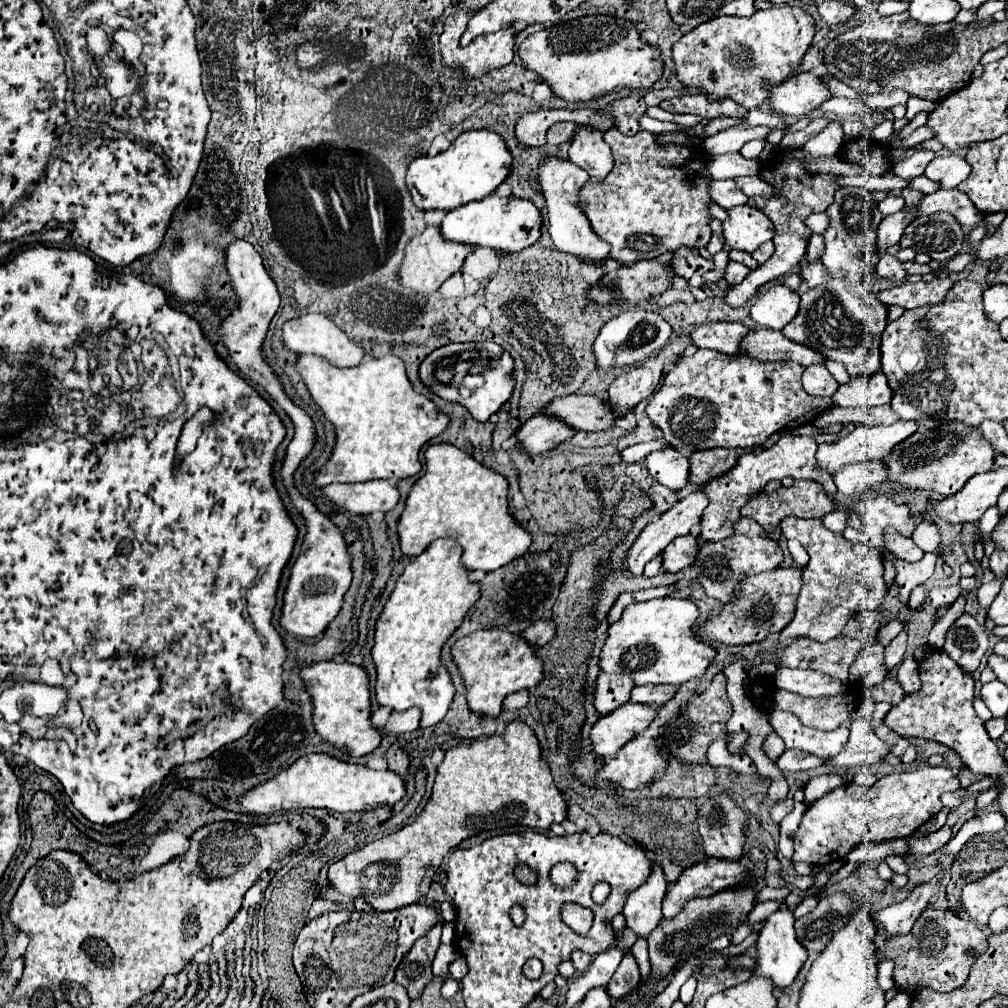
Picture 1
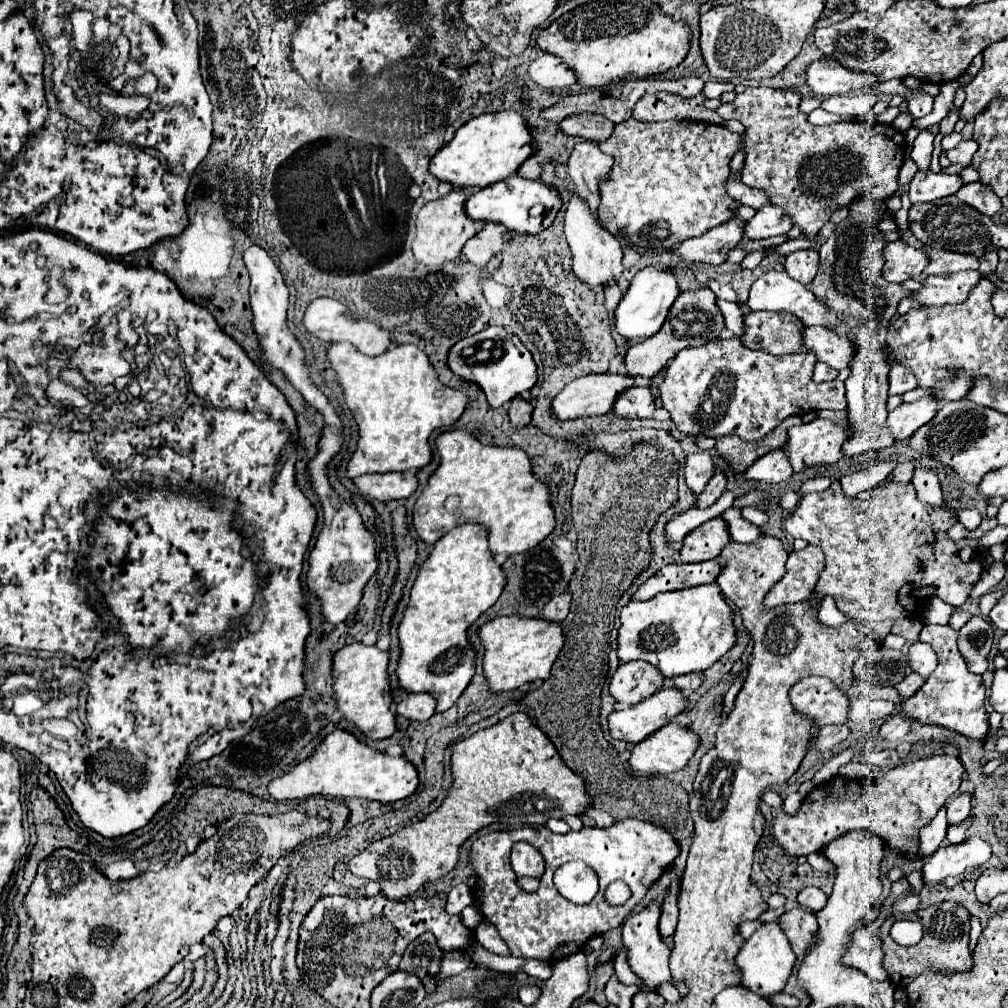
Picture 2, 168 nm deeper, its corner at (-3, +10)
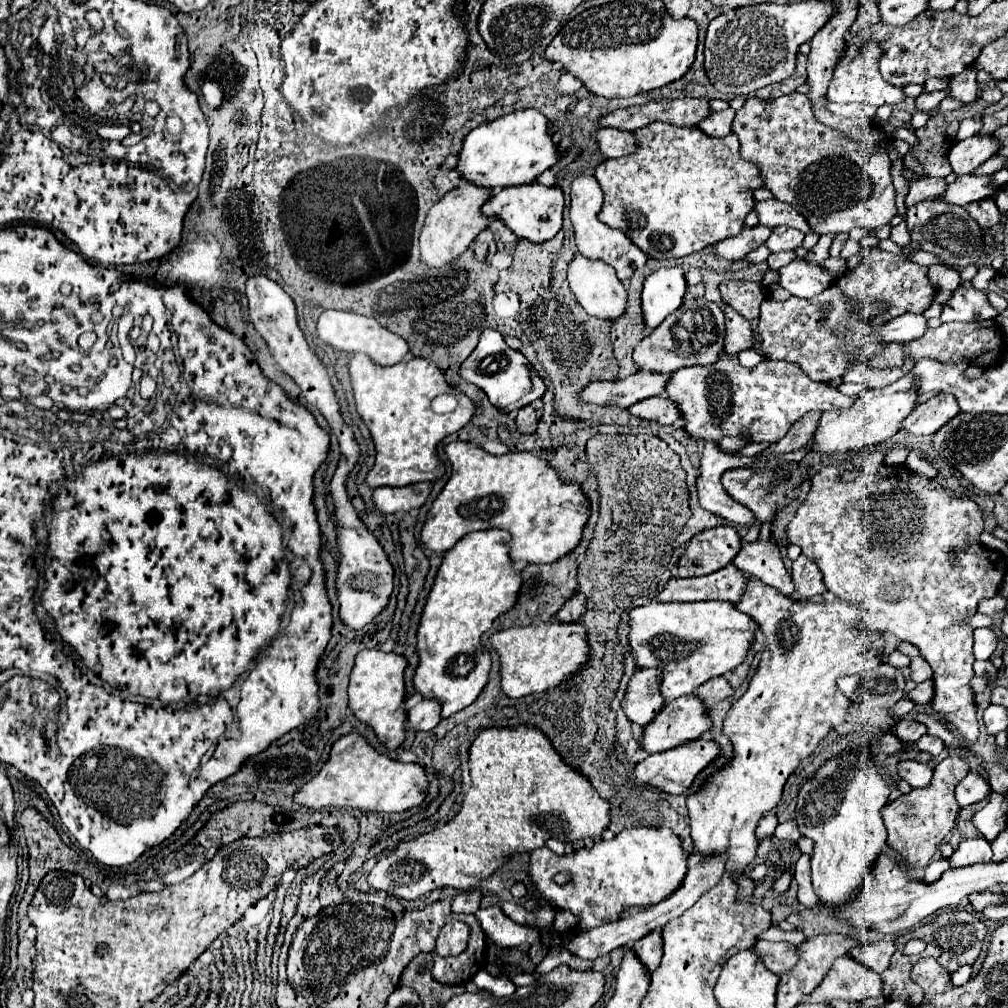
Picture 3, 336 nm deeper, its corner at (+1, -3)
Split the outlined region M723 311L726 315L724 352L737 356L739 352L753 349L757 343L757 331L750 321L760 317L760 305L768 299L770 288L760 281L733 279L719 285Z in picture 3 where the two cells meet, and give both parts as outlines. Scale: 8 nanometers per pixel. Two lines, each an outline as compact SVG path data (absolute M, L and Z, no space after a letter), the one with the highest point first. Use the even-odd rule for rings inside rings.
M733 279L723 281L718 289L723 303L749 322L760 317L760 305L764 299L768 299L770 292L763 280L753 282Z
M722 305L726 315L726 338L724 352L730 356L737 356L739 352L753 349L757 343L757 331L751 323L739 315L729 305Z

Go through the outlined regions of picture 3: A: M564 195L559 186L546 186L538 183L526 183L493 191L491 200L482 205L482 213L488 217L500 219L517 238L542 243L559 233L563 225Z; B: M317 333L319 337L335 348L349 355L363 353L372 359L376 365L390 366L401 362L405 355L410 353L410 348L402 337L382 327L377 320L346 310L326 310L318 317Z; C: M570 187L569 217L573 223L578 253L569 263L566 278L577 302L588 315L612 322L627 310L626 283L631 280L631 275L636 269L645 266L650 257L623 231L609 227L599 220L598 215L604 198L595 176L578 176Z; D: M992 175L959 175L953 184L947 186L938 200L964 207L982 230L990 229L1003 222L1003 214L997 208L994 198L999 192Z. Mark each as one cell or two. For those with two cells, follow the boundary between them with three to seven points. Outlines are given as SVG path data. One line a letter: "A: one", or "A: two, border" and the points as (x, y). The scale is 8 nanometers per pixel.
A: one
B: one
C: two, border (578, 253), (587, 258), (603, 260), (625, 284)
D: two, border (993, 198), (987, 197), (969, 202), (964, 207)

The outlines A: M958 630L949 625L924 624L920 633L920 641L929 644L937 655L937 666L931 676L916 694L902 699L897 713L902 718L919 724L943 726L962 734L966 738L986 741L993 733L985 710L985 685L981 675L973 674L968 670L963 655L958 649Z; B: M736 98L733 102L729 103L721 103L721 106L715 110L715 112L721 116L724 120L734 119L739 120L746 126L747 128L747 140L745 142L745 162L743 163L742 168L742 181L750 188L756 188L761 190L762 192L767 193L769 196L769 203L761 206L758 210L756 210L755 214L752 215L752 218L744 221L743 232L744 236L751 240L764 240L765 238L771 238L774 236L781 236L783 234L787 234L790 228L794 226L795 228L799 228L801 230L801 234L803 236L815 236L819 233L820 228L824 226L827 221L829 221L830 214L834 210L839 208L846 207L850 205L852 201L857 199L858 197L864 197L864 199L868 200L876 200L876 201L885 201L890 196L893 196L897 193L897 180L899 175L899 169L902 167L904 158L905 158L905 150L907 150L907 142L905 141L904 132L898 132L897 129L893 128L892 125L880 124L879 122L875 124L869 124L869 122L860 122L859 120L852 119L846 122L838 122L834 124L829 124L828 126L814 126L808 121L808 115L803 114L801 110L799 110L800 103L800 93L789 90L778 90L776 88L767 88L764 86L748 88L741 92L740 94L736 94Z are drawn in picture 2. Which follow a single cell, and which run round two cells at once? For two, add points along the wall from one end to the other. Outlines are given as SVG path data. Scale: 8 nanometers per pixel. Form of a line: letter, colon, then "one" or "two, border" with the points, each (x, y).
A: one
B: two, border (769, 203), (780, 207), (790, 219), (792, 225)

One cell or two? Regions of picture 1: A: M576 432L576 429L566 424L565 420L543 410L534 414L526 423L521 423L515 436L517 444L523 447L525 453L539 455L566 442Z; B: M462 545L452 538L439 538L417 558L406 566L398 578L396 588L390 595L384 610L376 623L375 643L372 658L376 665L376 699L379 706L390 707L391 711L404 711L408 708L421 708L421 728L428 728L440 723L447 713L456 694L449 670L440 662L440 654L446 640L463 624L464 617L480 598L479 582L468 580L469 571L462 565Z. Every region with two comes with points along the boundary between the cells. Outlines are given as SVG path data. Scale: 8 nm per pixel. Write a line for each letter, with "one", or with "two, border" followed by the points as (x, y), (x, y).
A: one
B: one

